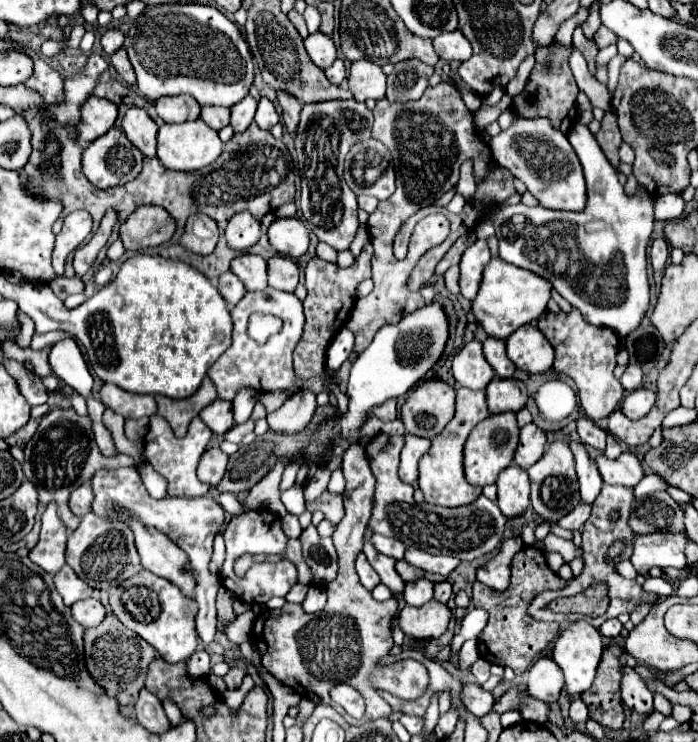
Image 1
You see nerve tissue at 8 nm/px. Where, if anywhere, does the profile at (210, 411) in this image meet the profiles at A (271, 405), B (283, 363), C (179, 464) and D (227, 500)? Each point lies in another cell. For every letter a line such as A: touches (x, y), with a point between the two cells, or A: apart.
A: apart
B: touches (224, 398)
C: touches (206, 424)
D: apart

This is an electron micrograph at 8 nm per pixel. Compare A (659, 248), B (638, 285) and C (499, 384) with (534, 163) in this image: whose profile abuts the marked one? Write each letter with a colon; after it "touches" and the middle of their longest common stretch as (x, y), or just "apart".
A: apart
B: touches (584, 180)
C: apart

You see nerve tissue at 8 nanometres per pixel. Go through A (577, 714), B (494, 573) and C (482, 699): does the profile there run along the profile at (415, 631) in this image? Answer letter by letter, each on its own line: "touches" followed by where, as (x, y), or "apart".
A: apart
B: apart
C: apart

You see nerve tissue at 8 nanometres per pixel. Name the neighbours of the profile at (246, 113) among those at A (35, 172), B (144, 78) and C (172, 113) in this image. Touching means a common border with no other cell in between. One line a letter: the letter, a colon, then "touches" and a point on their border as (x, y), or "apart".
A: touches (244, 129)
B: touches (239, 100)
C: apart

